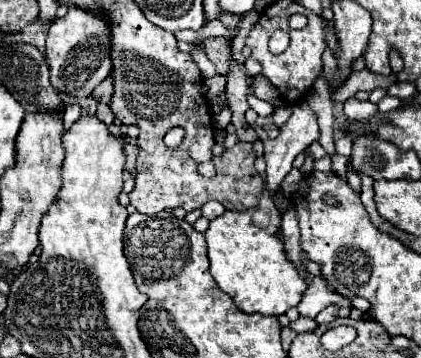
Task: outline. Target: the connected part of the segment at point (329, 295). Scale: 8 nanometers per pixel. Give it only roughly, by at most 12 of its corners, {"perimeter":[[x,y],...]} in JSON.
{"perimeter":[[308,275],[308,289],[298,303],[302,317],[314,319],[324,307],[351,308],[351,300]]}

